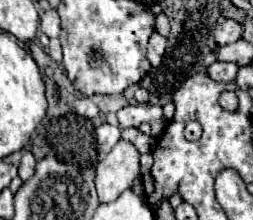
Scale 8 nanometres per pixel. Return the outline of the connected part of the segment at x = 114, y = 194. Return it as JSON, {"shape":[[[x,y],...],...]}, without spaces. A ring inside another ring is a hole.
{"shape":[[[120,140],[96,166],[96,192],[102,204],[116,200],[140,176],[140,154],[134,144]]]}

